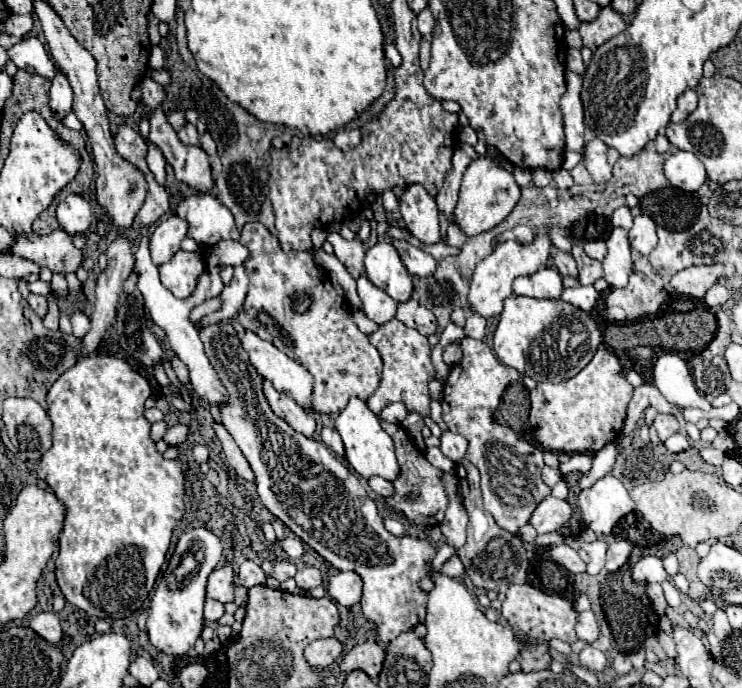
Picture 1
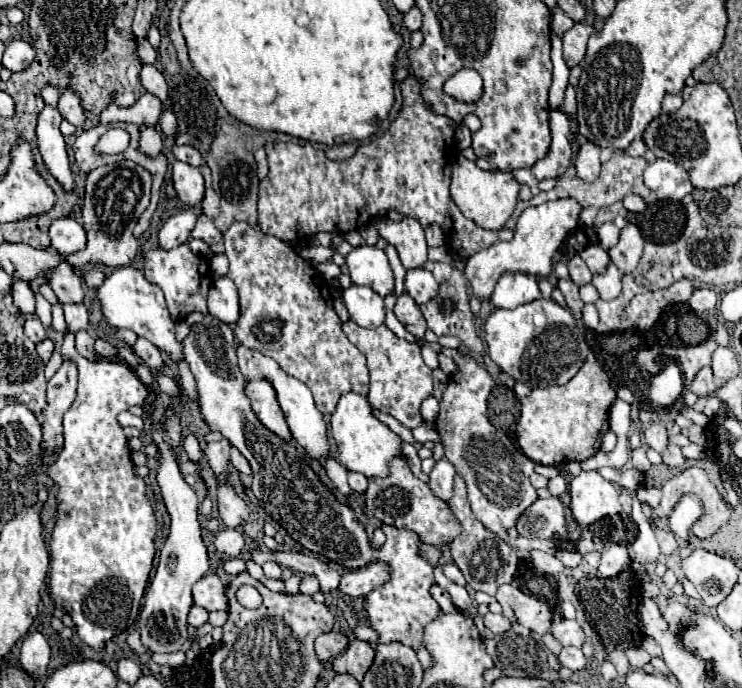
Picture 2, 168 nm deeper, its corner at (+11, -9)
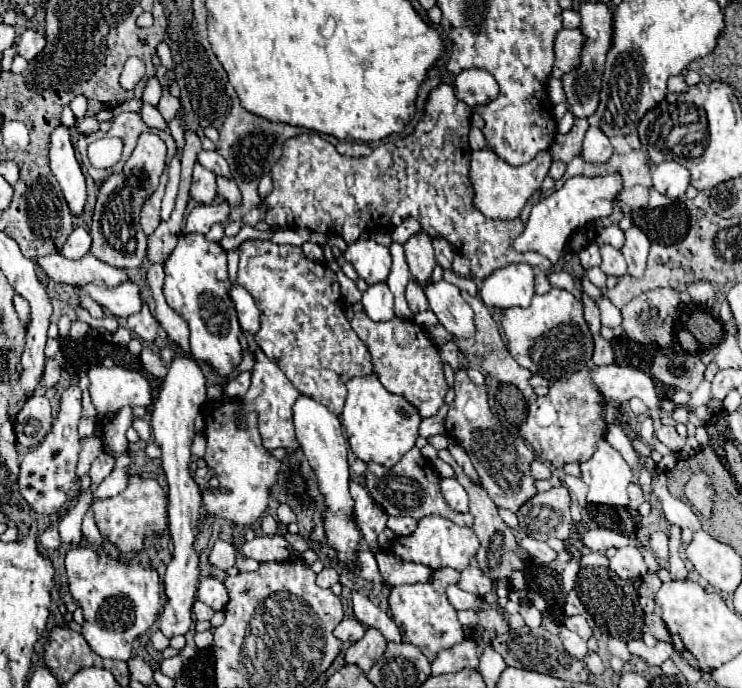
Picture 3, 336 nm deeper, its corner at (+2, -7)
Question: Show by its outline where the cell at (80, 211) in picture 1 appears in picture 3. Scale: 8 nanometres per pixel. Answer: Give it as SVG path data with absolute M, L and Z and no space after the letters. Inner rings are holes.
M76 226L70 232L66 244L62 246L62 254L66 258L82 258L90 250L90 242L92 242L92 238L90 238L88 230L84 226Z

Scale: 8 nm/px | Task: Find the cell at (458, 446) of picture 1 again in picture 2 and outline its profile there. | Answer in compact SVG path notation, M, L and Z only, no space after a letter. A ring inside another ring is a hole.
M441 458L435 464L433 472L429 474L429 482L427 484L429 484L431 492L437 498L441 498L443 502L449 502L451 496L453 496L453 476L455 476L455 468L445 458Z

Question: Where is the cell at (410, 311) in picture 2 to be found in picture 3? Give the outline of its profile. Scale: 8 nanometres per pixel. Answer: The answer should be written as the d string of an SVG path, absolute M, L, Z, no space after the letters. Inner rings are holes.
M410 282L406 286L406 300L408 300L408 306L414 314L420 314L420 312L428 310L428 300L426 300L424 290L418 282Z

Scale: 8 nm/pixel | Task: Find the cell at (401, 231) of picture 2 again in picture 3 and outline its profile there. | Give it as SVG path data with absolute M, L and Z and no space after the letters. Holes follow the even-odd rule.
M422 230L404 242L404 252L406 252L406 260L408 260L408 268L410 268L412 276L420 284L426 282L436 266L432 238Z

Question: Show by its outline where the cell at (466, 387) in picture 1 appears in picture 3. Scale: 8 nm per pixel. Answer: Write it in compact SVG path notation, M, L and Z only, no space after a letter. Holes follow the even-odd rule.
M458 370L454 390L456 390L456 398L450 404L446 416L446 432L450 432L450 436L456 442L460 442L460 446L470 456L480 476L480 486L492 498L496 508L518 512L524 502L528 502L532 496L538 494L536 480L530 474L530 464L536 458L532 448L520 436L514 436L510 430L506 430L500 424L500 420L490 412L486 384L478 386L468 378L464 370Z

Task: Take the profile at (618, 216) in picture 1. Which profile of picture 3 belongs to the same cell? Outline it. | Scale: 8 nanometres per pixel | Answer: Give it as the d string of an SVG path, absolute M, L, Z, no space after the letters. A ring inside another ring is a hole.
M612 224L612 226L608 226L608 228L602 230L600 242L602 242L602 244L610 244L610 246L614 246L614 248L622 248L622 246L624 246L624 232L620 230L620 226Z

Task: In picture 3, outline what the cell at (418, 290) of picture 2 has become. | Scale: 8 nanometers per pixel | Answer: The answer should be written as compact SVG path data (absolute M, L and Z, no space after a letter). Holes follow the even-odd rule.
M428 280L424 284L424 294L430 302L430 310L436 314L440 324L452 336L462 338L462 336L474 334L474 322L472 322L474 312L462 300L458 286L446 280L440 280L440 282Z

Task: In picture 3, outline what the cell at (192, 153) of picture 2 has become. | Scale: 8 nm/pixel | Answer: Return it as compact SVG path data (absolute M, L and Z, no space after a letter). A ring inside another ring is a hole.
M202 150L202 152L198 154L198 162L200 162L206 170L212 170L214 174L230 176L228 164L226 164L226 160L224 160L218 152L206 152L206 150Z

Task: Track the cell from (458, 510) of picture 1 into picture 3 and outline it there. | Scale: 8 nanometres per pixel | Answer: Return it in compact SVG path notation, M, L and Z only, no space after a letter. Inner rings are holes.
M450 586L448 588L448 600L450 600L450 604L456 610L474 610L476 612L482 606L482 598L480 596L470 594L470 592L464 592L458 586Z

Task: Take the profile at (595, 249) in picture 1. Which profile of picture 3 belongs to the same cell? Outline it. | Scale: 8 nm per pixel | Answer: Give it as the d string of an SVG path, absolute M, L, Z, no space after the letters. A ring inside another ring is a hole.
M608 244L600 246L600 254L602 254L602 264L600 270L606 276L624 276L626 274L626 260L622 256L622 252L618 248L612 248Z

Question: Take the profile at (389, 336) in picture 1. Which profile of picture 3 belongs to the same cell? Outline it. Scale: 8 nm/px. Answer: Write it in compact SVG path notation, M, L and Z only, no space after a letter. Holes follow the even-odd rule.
M364 312L354 314L352 328L360 336L360 340L368 346L372 354L374 374L378 376L382 386L388 392L406 398L418 410L420 418L434 416L438 408L444 404L448 384L442 374L440 352L428 340L424 328L404 318L392 318L388 322L372 322Z

